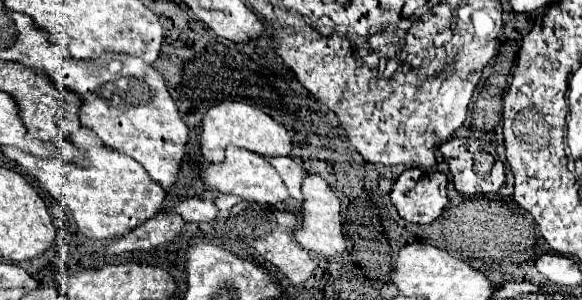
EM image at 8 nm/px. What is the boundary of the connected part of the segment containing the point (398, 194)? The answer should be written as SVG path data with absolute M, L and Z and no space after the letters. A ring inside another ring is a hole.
M405 170L391 188L391 202L411 224L431 224L447 204L447 176L435 170Z

